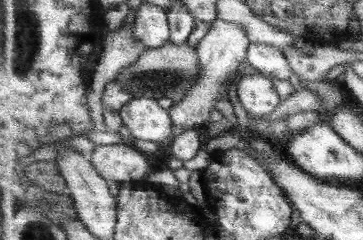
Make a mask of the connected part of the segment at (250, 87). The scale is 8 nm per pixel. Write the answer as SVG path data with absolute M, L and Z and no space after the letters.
M263 73L245 74L237 83L237 95L244 110L251 116L265 117L282 101L275 84Z

